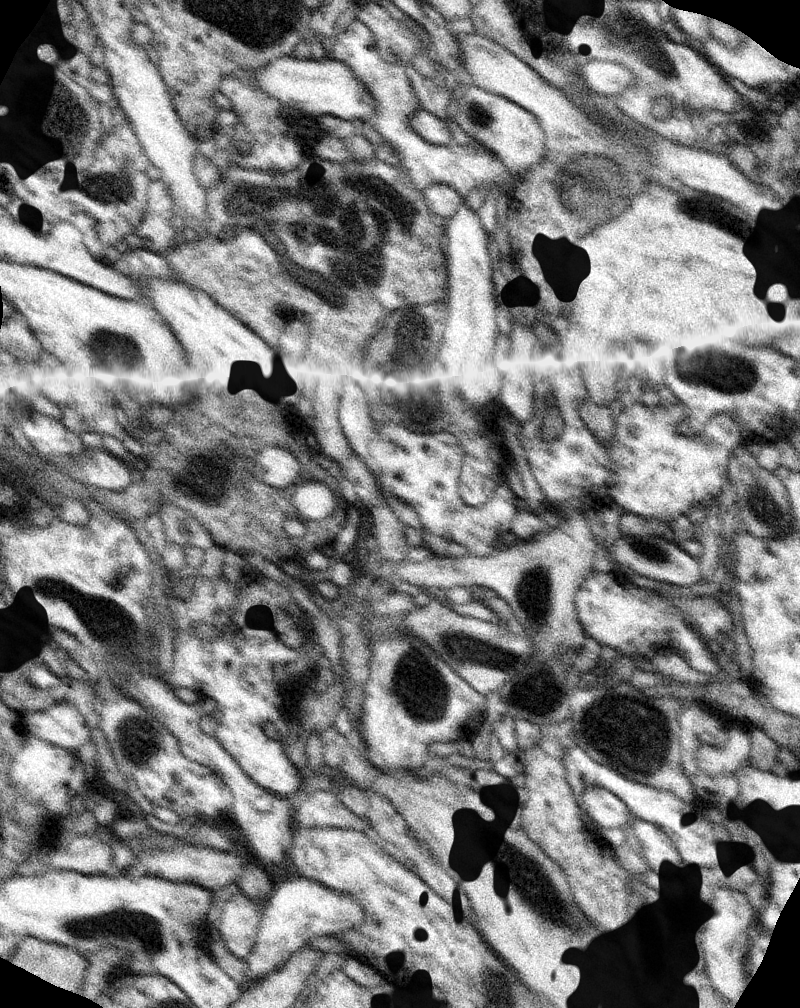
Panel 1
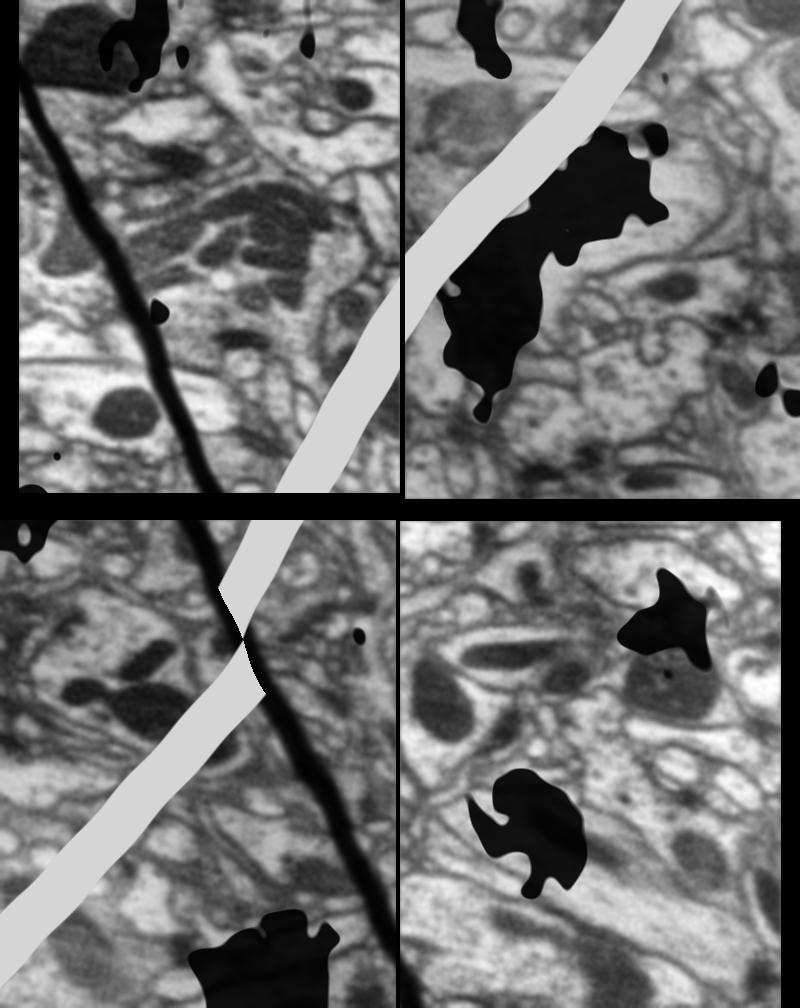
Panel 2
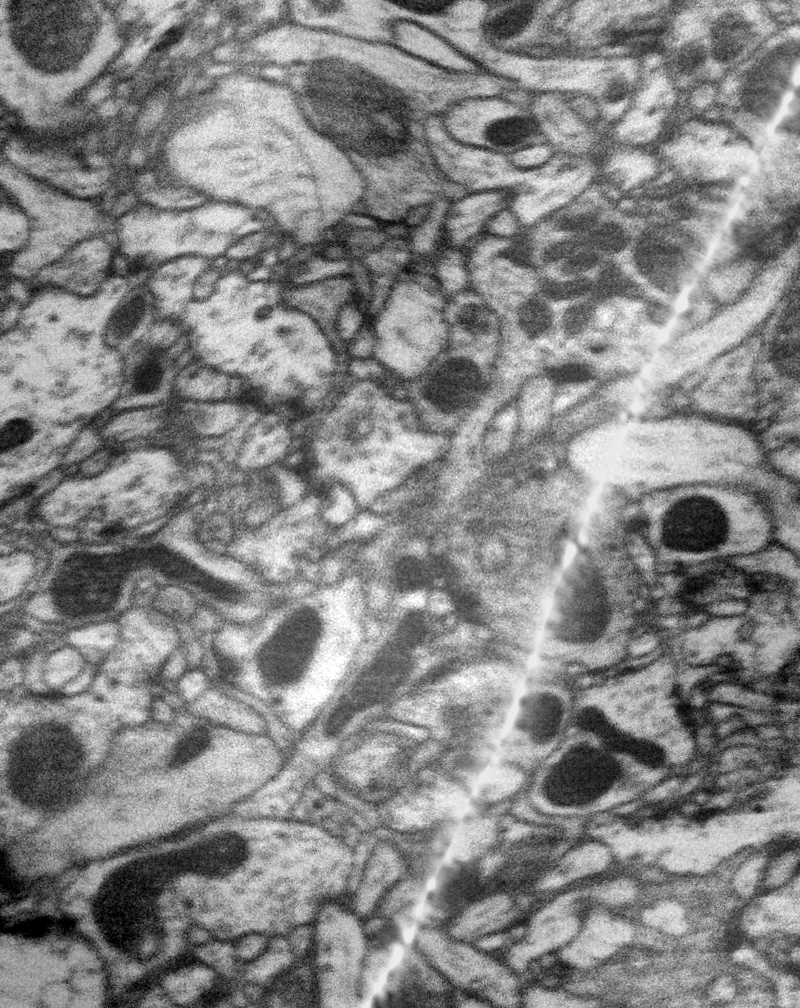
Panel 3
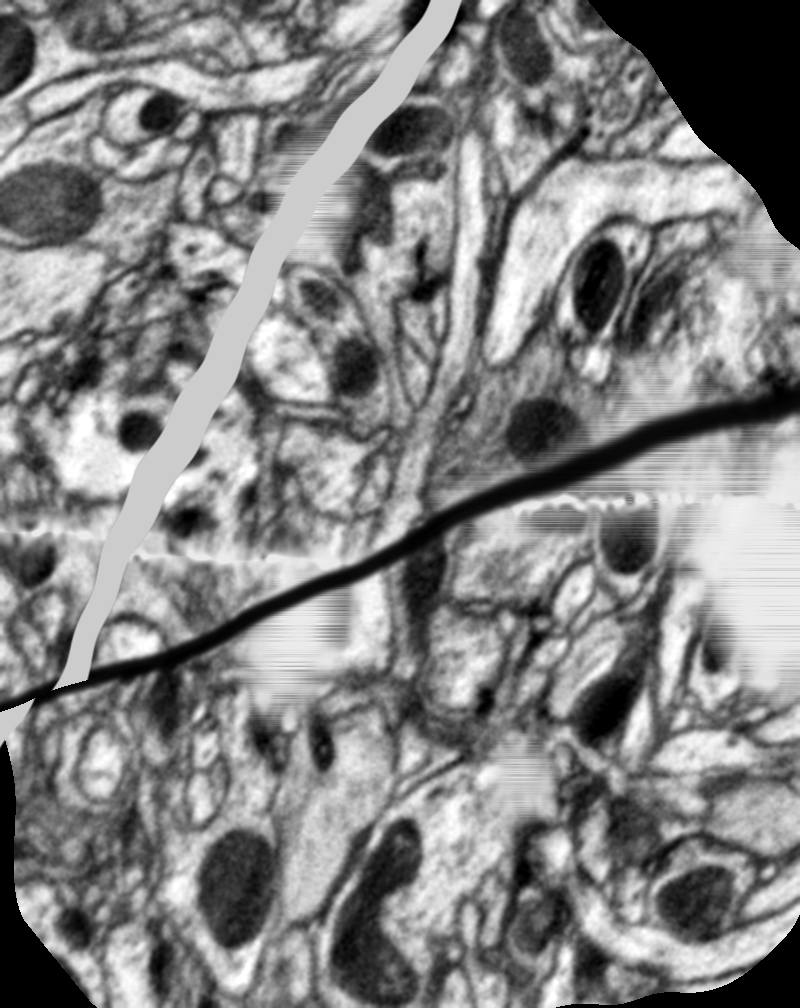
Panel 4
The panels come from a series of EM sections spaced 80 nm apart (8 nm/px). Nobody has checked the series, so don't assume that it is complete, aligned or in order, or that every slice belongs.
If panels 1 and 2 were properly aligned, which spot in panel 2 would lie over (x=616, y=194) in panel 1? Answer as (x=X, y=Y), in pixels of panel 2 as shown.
(x=493, y=122)

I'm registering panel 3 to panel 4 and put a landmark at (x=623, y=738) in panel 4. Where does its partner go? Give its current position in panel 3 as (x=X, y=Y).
(x=440, y=923)

